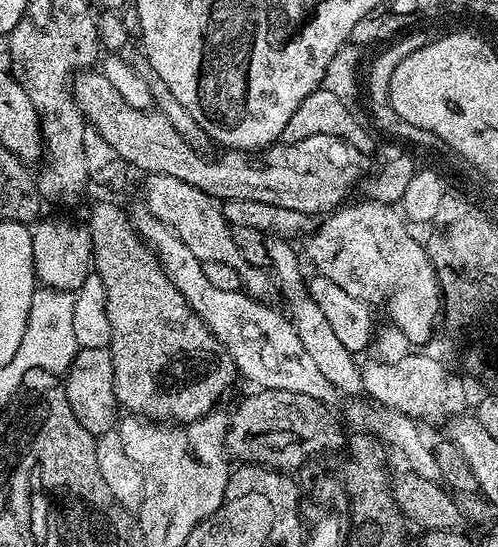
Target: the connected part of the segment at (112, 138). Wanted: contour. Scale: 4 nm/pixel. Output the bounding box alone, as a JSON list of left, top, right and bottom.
[72,70,371,217]

